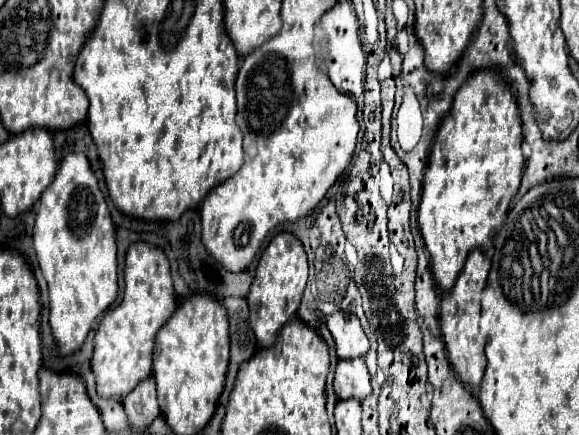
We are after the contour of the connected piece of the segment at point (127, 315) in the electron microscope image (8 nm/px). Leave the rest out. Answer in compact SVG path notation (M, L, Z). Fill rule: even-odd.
M137 242L127 250L125 296L119 306L103 316L95 332L91 370L97 380L97 394L103 398L125 398L139 382L153 372L153 344L159 328L177 308L177 296L163 250Z

